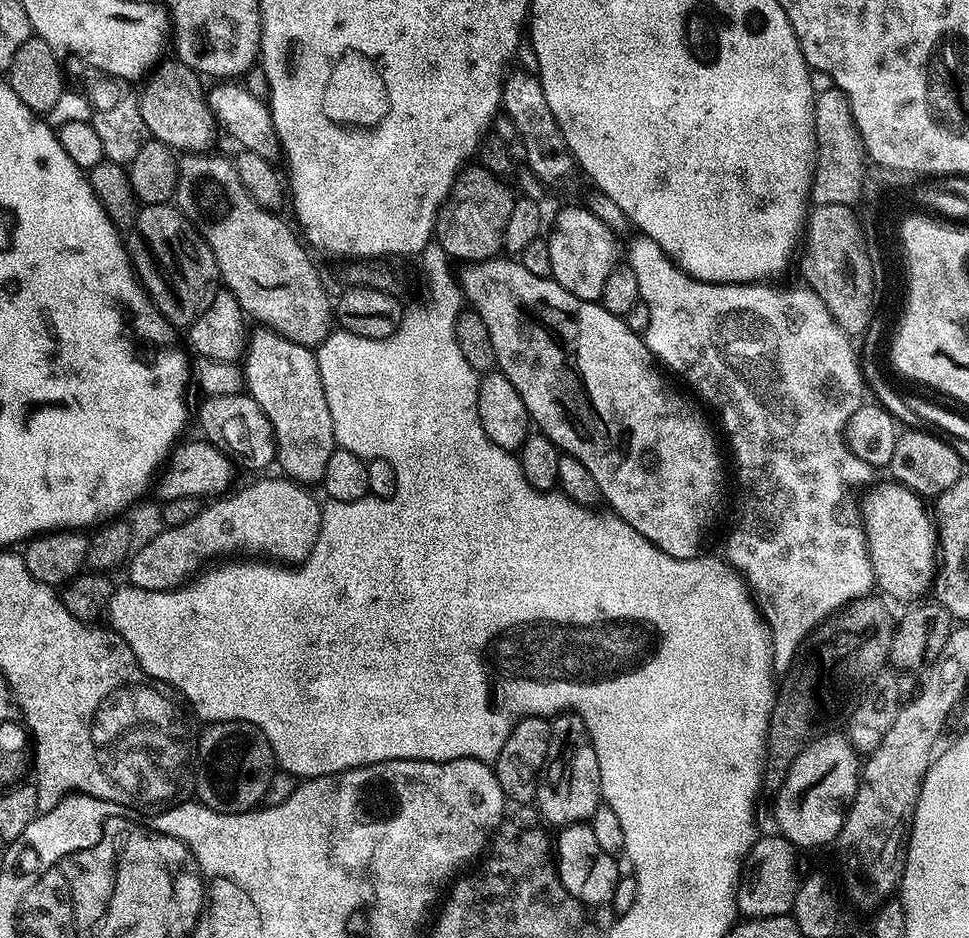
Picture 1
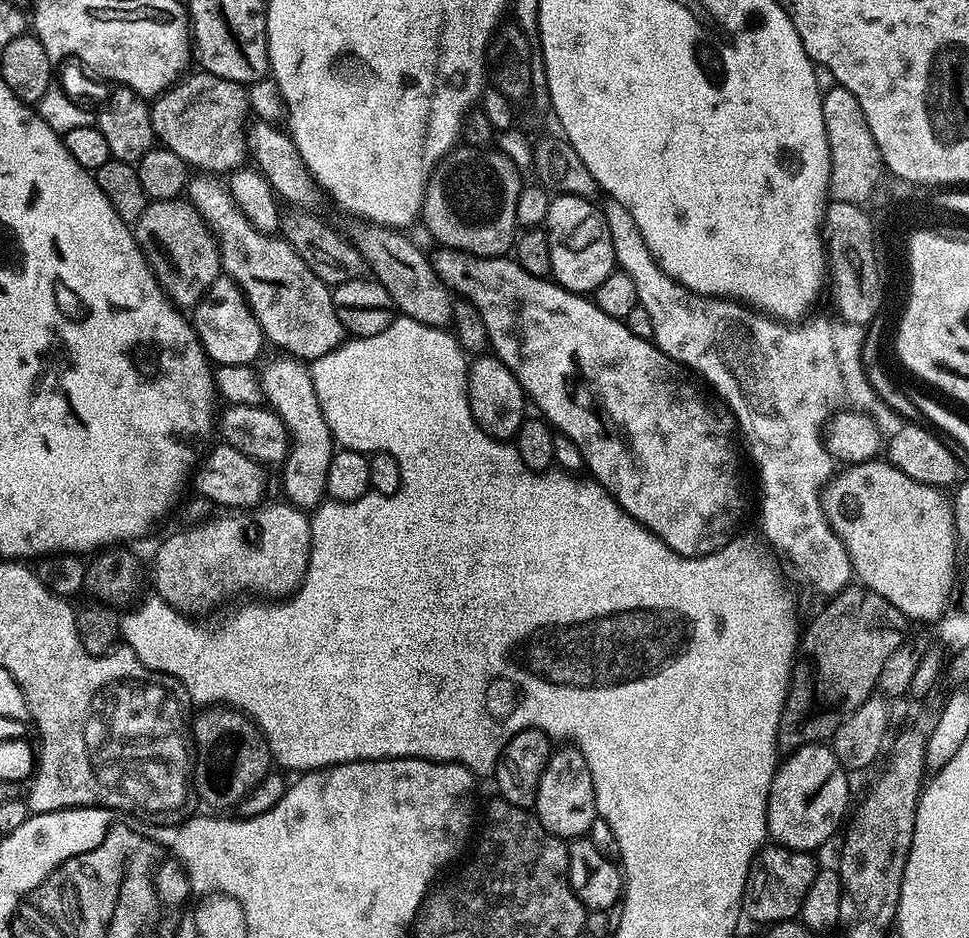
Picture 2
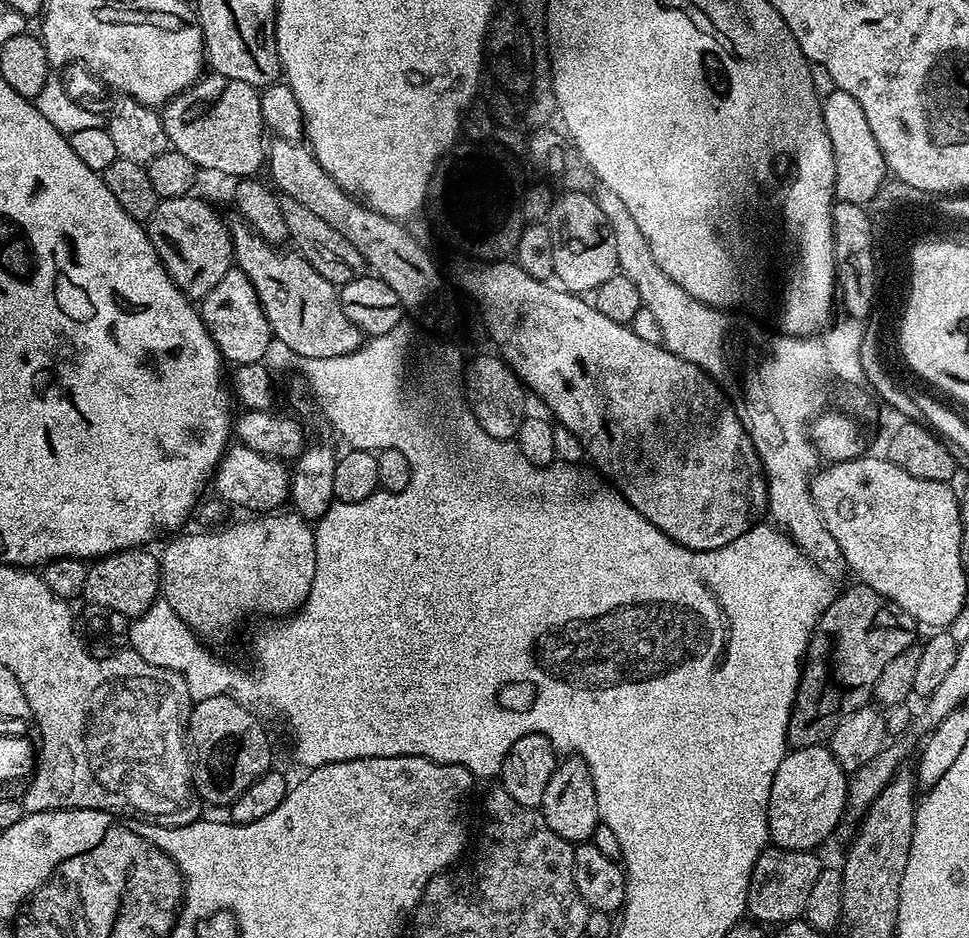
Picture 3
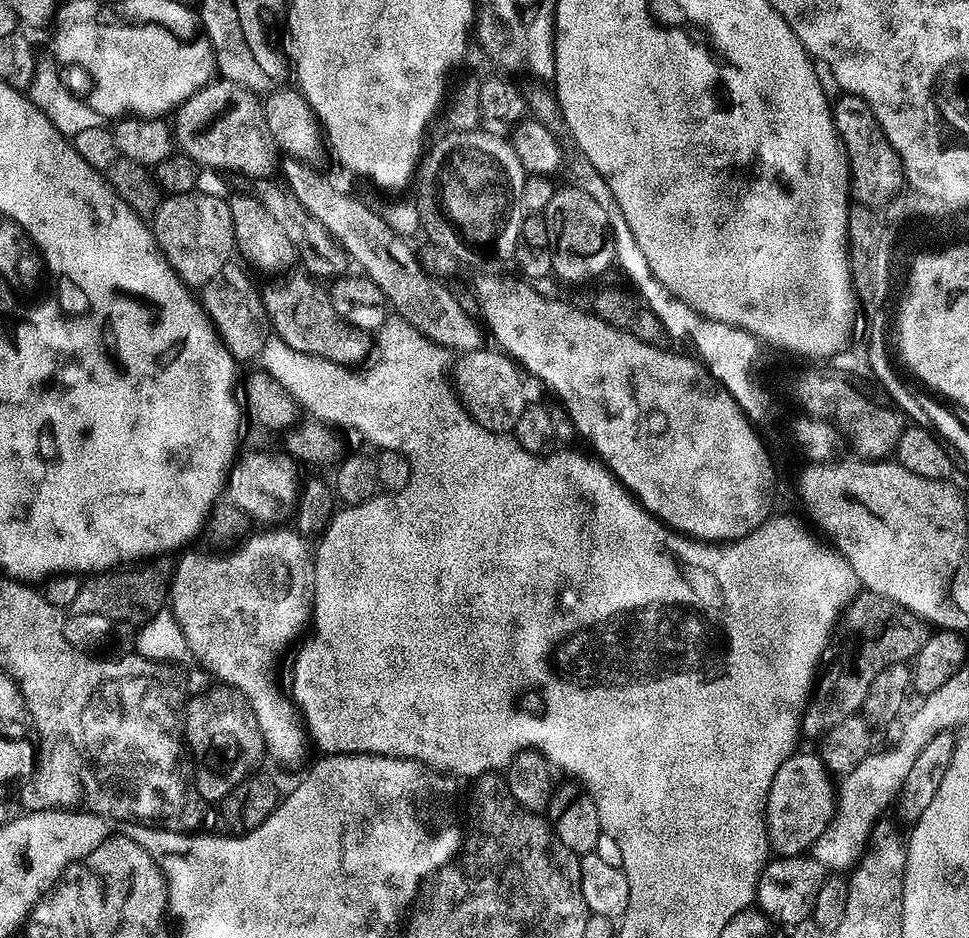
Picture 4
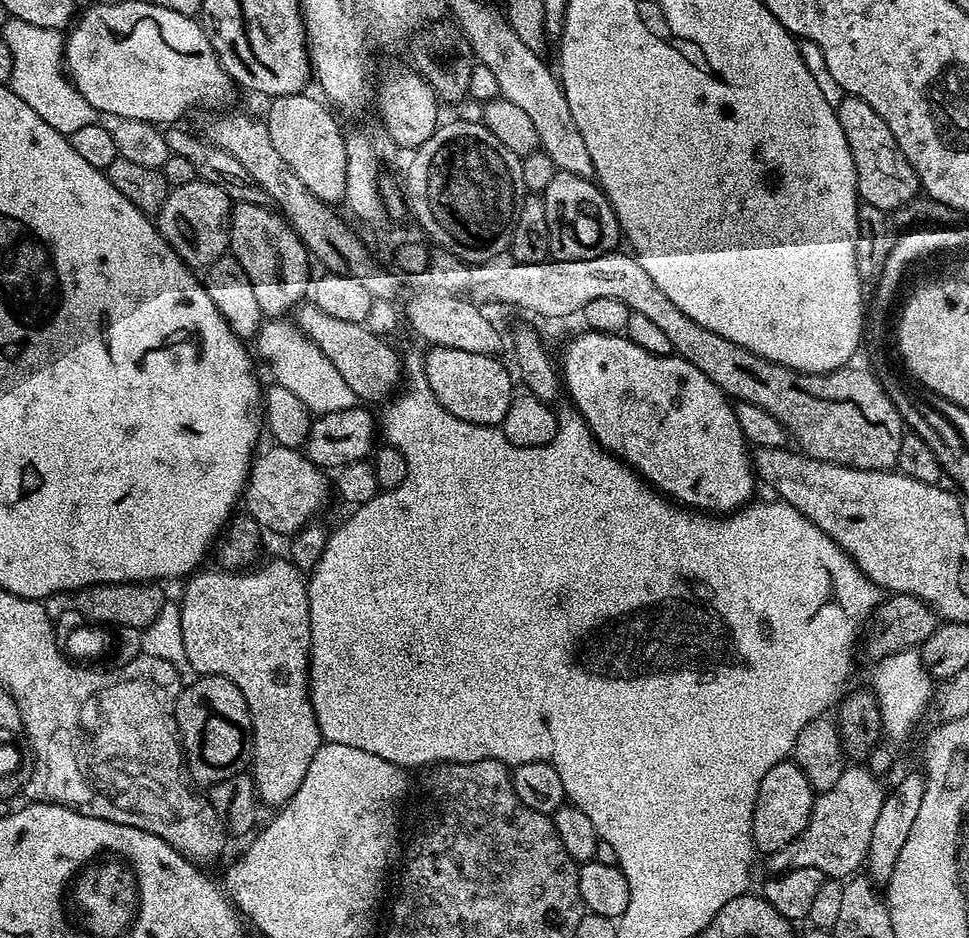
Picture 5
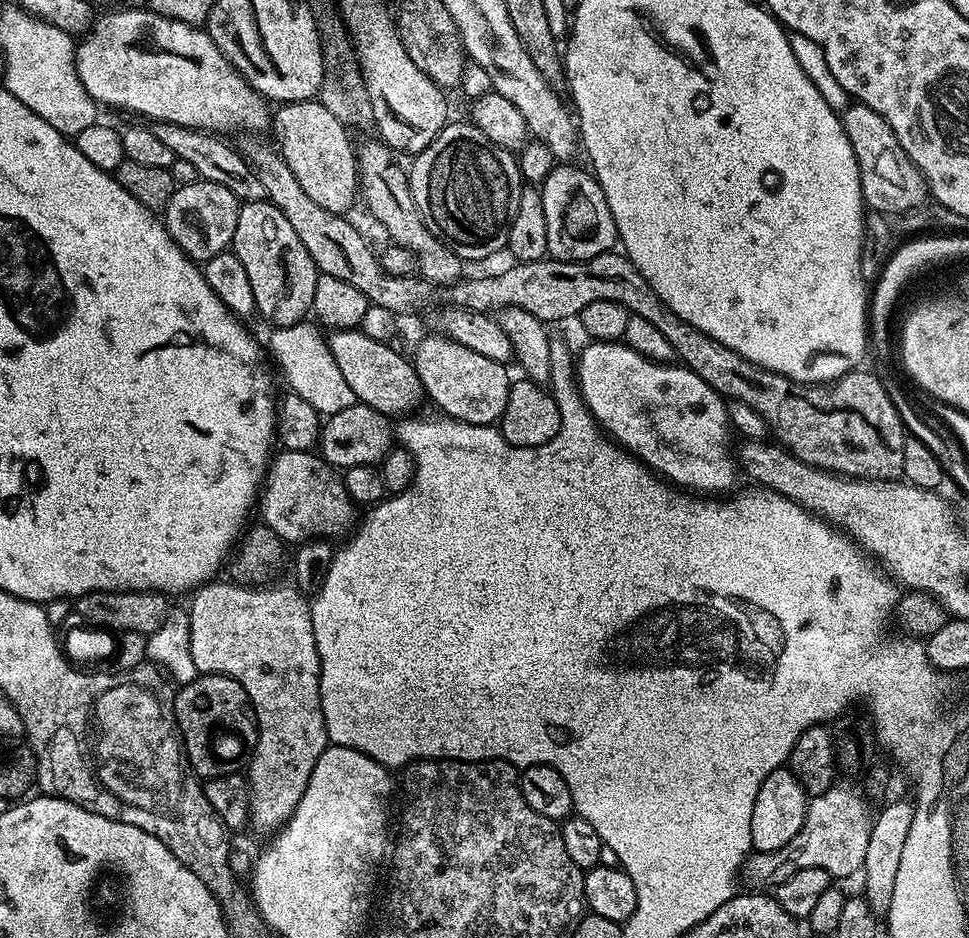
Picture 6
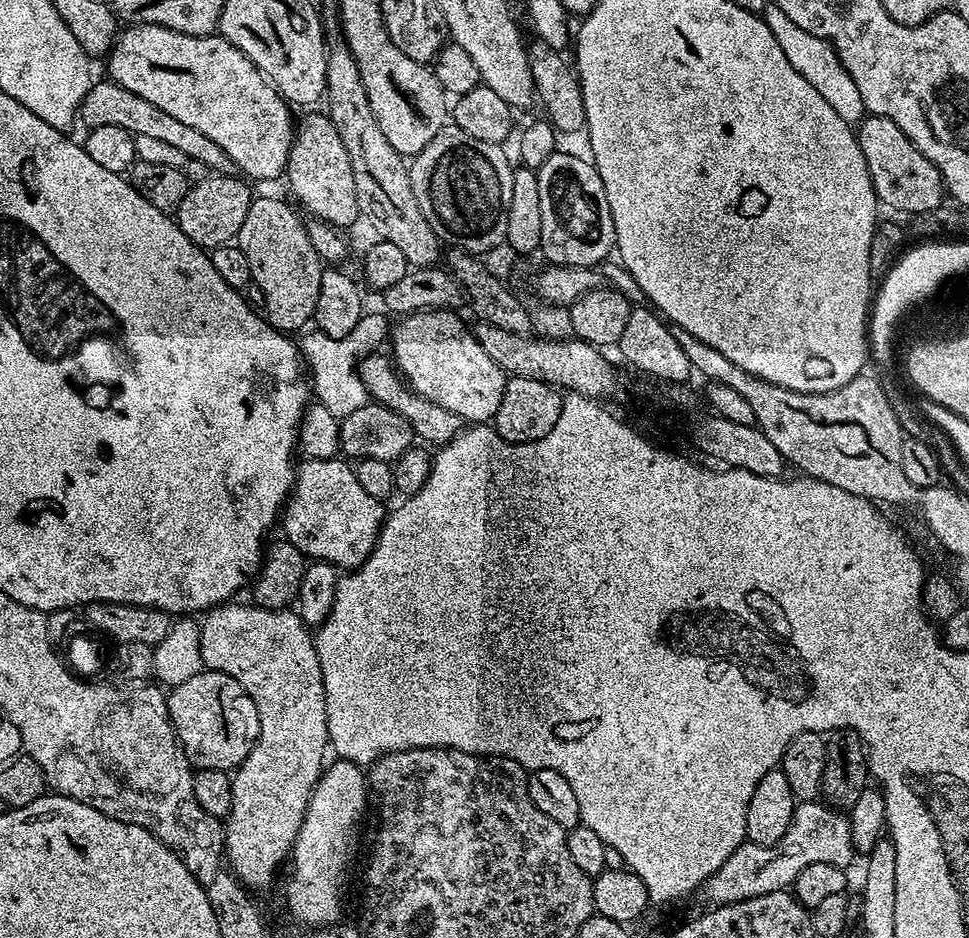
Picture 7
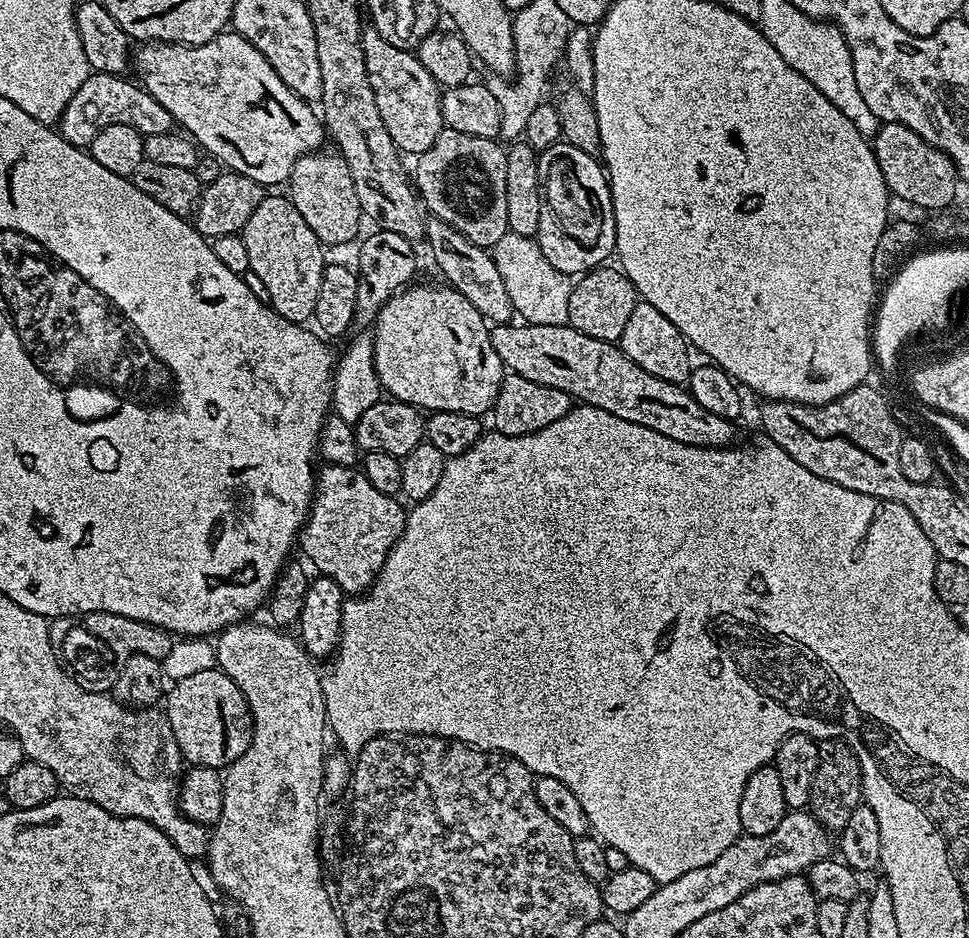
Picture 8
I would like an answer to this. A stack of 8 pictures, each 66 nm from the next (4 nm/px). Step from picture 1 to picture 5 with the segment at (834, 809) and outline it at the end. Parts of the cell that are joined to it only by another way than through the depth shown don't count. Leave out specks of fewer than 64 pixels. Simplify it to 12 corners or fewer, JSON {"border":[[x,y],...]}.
{"border":[[791,759],[770,769],[752,843],[771,854],[810,822],[814,793]]}

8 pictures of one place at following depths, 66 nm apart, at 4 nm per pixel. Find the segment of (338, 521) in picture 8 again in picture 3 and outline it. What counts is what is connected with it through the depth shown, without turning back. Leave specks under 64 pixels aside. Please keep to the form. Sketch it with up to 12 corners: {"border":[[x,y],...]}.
{"border":[[243,446],[225,451],[215,495],[252,514],[290,500],[289,465]]}

